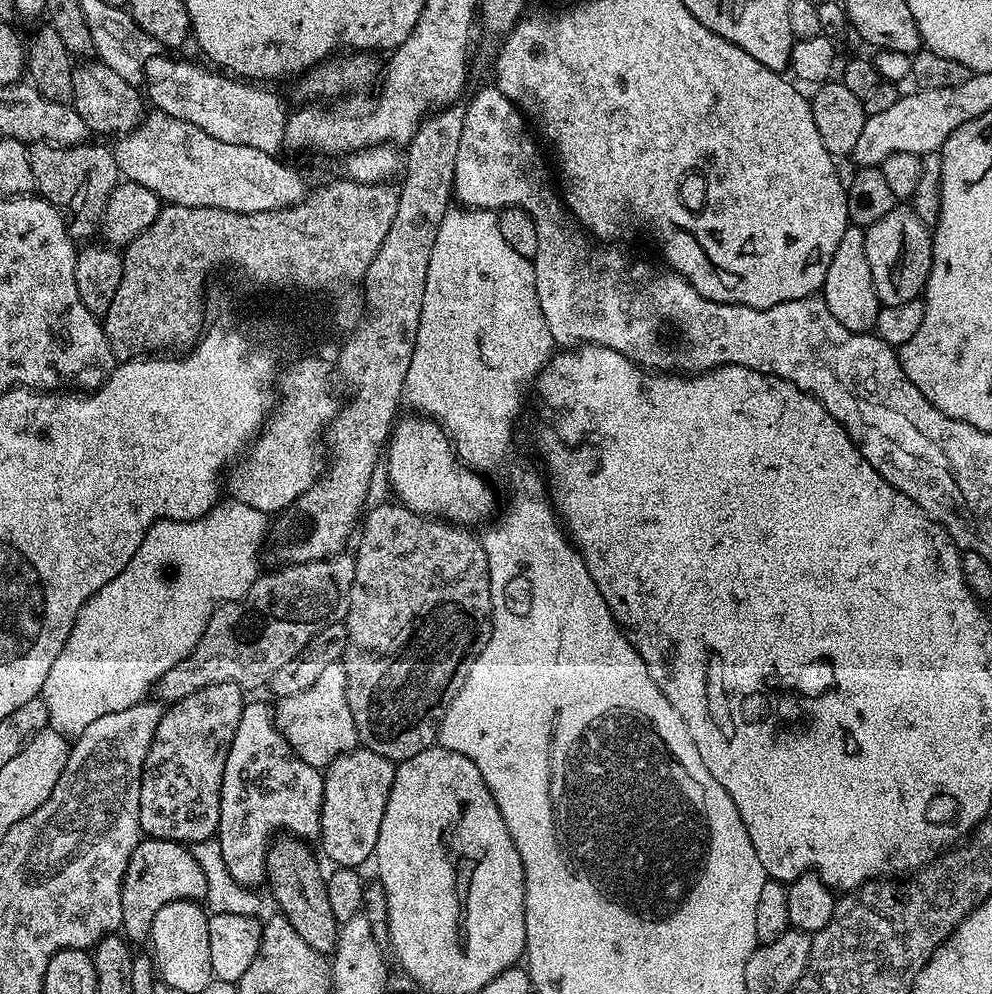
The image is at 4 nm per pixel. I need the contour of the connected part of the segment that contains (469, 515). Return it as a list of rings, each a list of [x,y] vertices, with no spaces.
[[[408,414],[392,428],[386,444],[386,471],[395,499],[405,508],[457,526],[483,525],[496,496],[485,477],[461,464],[448,433],[427,416]]]

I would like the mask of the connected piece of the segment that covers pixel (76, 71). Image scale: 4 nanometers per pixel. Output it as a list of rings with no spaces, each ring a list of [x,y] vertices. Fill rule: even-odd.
[[[98,58],[85,59],[73,67],[71,105],[78,114],[82,114],[82,122],[86,122],[88,131],[92,134],[96,132],[123,134],[135,128],[146,112],[146,100],[141,89],[124,81],[119,74],[114,74],[114,70],[110,70],[110,66],[106,66]]]

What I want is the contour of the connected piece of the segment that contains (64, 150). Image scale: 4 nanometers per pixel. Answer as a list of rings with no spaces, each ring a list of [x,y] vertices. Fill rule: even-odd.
[[[85,142],[83,144],[74,144],[71,146],[61,146],[58,144],[30,144],[28,145],[28,153],[30,154],[30,167],[34,170],[34,178],[36,179],[36,192],[43,196],[45,200],[49,200],[52,205],[57,208],[60,215],[64,218],[64,225],[68,227],[68,233],[72,235],[73,241],[84,242],[89,238],[87,236],[97,235],[98,229],[101,227],[104,211],[106,210],[106,202],[110,198],[110,194],[115,190],[118,183],[118,169],[116,167],[116,153],[111,147],[108,148],[104,144],[92,144],[93,142]]]

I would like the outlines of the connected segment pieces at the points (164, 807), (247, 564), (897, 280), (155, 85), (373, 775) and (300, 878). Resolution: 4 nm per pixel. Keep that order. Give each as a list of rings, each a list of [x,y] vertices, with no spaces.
[[[218,682],[214,686],[202,686],[202,690],[194,690],[194,694],[182,698],[177,704],[165,707],[162,722],[158,722],[158,730],[154,730],[140,779],[140,831],[145,837],[191,846],[217,835],[222,774],[226,770],[226,758],[245,703],[245,689],[234,682]]]
[[[231,498],[221,499],[207,514],[199,516],[196,520],[160,520],[157,524],[149,526],[147,534],[142,538],[142,546],[138,546],[138,550],[134,554],[134,558],[130,558],[126,570],[122,570],[122,574],[118,574],[118,578],[106,582],[106,586],[102,586],[102,590],[98,590],[84,603],[70,630],[70,638],[66,638],[66,642],[62,646],[62,654],[58,654],[58,658],[54,658],[54,666],[50,666],[50,674],[46,674],[46,682],[42,686],[40,696],[46,702],[46,714],[51,728],[58,734],[75,738],[84,733],[86,726],[90,726],[90,722],[98,722],[98,718],[103,718],[106,714],[126,710],[145,699],[155,689],[158,678],[162,678],[162,674],[166,674],[166,670],[170,670],[172,666],[178,666],[178,662],[185,660],[194,650],[194,646],[198,646],[212,617],[213,608],[231,600],[240,600],[248,593],[258,575],[256,551],[263,544],[265,547],[269,532],[270,520],[265,513],[254,510],[254,506],[246,506]]]
[[[897,206],[883,218],[878,218],[868,228],[864,229],[866,259],[870,264],[870,277],[873,278],[876,297],[883,306],[898,306],[898,302],[910,302],[923,293],[930,266],[932,265],[932,232],[929,225],[912,212],[911,207]]]
[[[163,54],[150,57],[144,76],[151,107],[157,112],[182,118],[182,122],[190,122],[198,126],[198,130],[206,130],[206,134],[210,134],[210,138],[218,138],[218,142],[279,153],[284,148],[284,123],[289,118],[289,113],[284,112],[283,102],[274,93],[267,92],[264,89],[267,87],[221,74],[200,64],[191,64],[188,60],[167,60]]]
[[[357,746],[351,752],[334,758],[323,769],[322,818],[320,819],[319,851],[323,859],[338,868],[359,869],[376,854],[378,830],[382,826],[382,814],[390,798],[390,786],[394,782],[396,764],[374,754],[369,748]]]
[[[299,838],[273,839],[268,845],[264,867],[266,888],[272,891],[272,896],[280,907],[277,908],[279,915],[286,917],[290,926],[298,930],[298,938],[302,938],[302,942],[306,942],[310,950],[331,954],[336,948],[338,921],[334,918],[334,910],[330,910],[330,898],[326,894],[328,882],[325,873],[320,873],[321,861],[317,853],[312,853],[308,848],[311,847]]]

